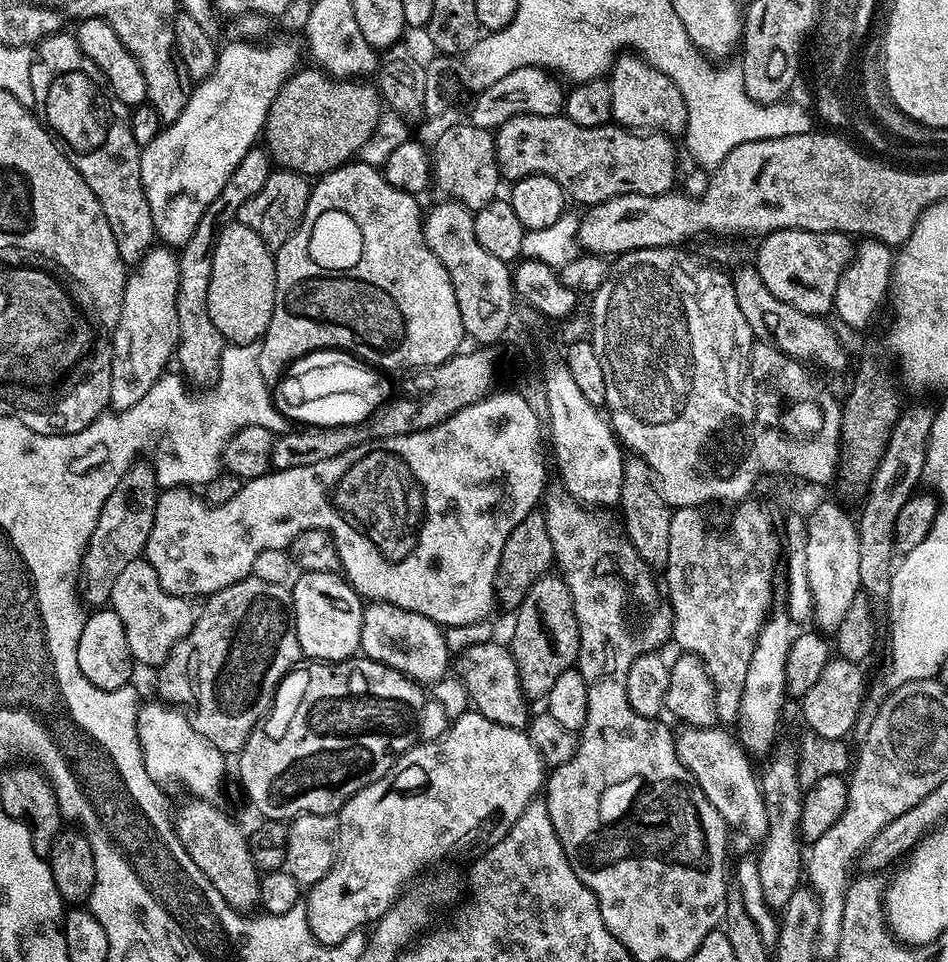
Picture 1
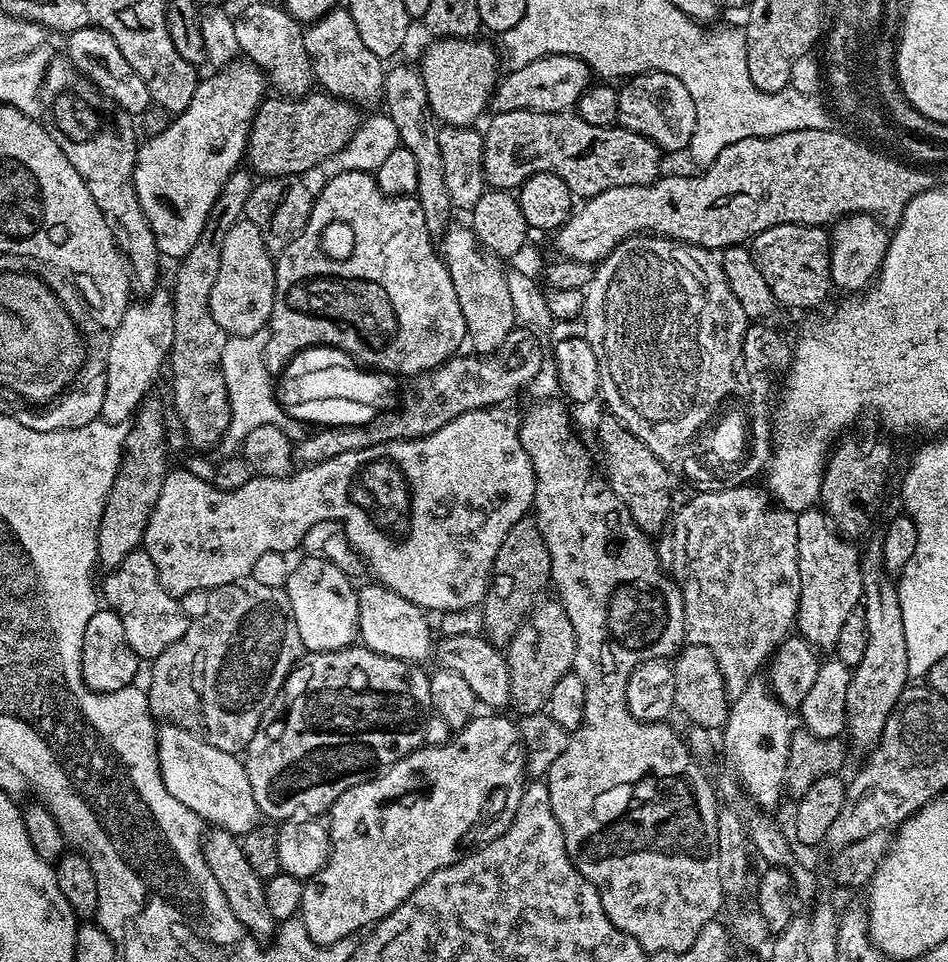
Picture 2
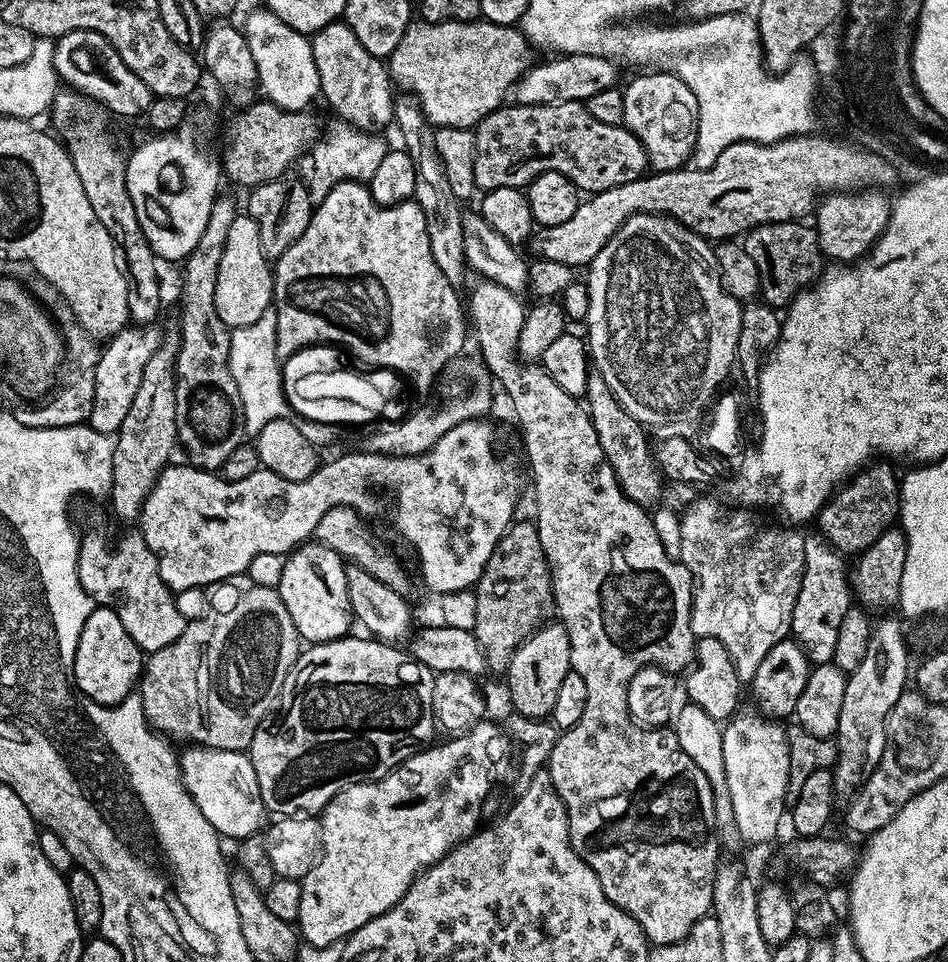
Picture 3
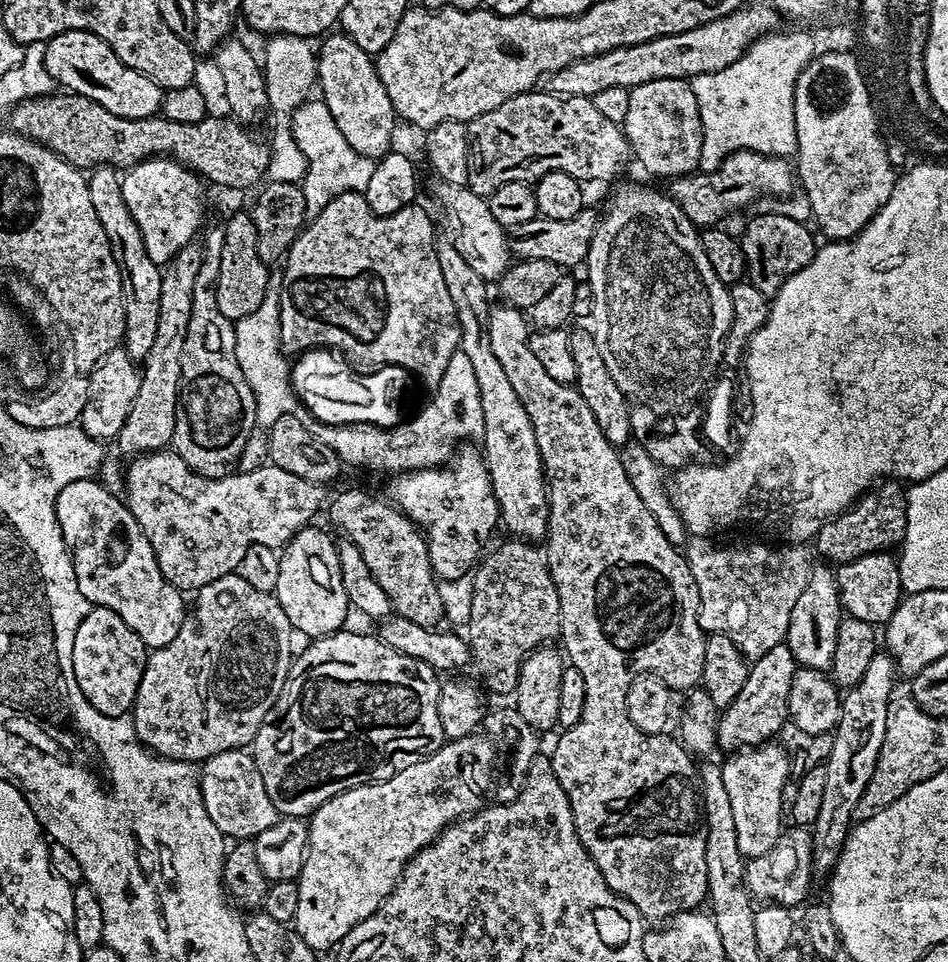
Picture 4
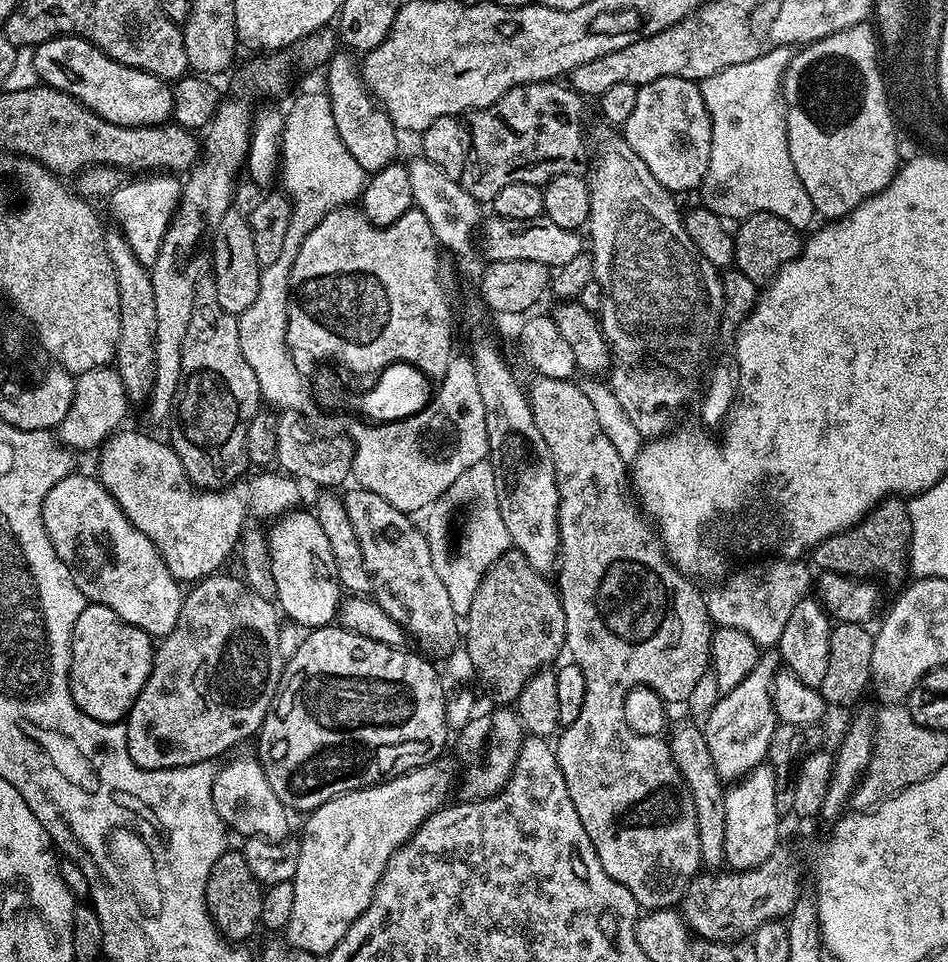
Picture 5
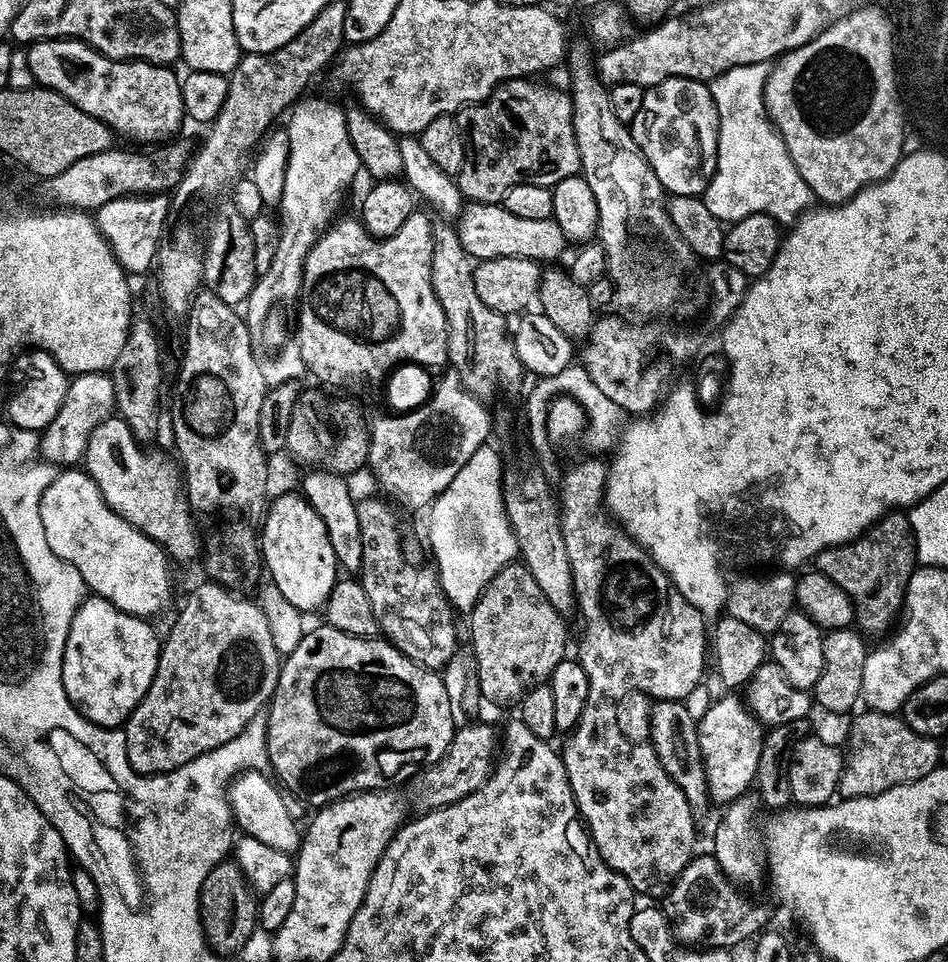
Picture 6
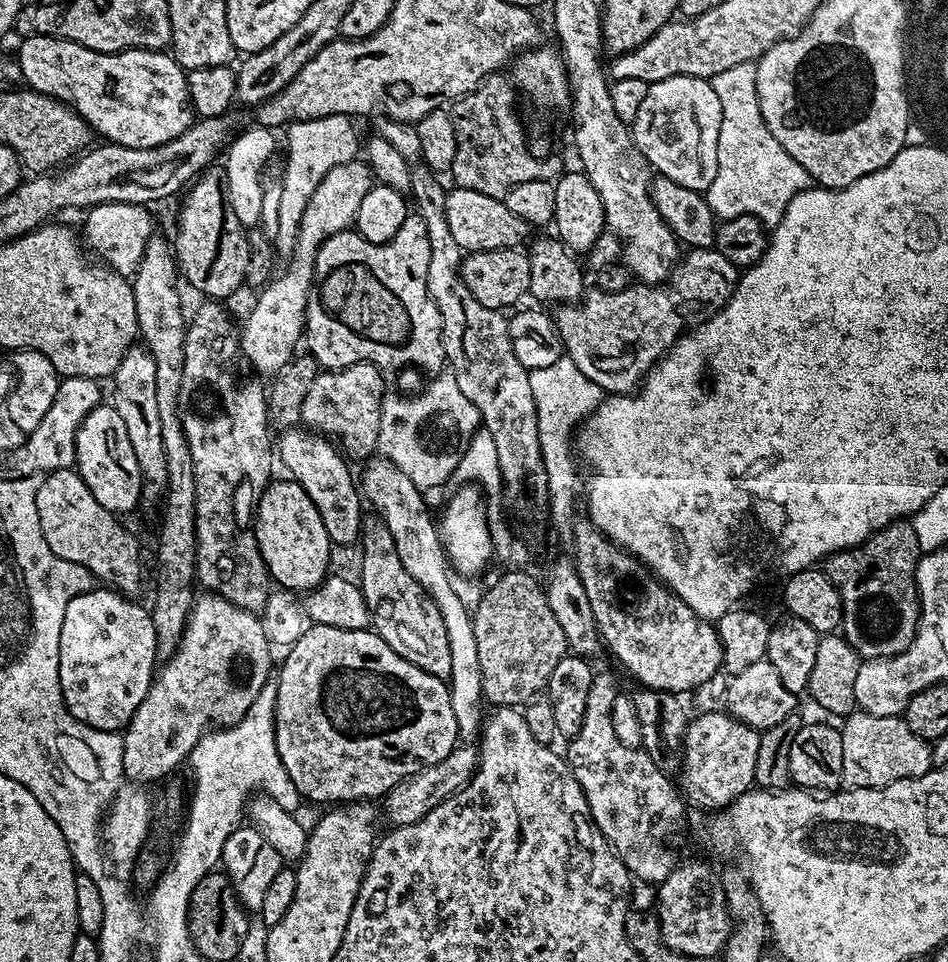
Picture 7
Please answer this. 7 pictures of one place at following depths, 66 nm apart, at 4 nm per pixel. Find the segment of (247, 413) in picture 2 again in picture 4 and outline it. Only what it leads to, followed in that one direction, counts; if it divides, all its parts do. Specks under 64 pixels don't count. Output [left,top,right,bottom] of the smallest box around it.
[235,286,312,426]

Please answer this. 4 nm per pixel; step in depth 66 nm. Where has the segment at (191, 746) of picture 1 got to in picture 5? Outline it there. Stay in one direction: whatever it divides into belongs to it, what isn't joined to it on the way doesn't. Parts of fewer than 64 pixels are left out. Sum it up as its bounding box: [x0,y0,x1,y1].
[212,758,289,840]

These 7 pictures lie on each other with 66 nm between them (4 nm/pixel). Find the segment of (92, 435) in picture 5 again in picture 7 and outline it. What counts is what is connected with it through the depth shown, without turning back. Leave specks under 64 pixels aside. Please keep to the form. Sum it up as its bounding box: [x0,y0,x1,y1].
[16,376,102,478]

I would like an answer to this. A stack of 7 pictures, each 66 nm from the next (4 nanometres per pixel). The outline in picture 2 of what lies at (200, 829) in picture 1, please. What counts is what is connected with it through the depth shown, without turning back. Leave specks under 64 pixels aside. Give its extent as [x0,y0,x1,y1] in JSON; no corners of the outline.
[202,827,278,941]

